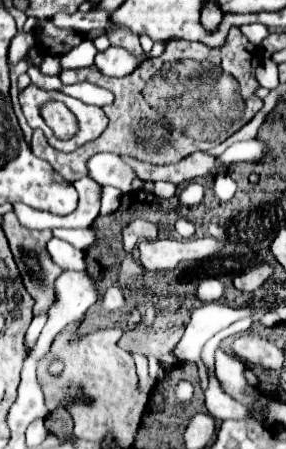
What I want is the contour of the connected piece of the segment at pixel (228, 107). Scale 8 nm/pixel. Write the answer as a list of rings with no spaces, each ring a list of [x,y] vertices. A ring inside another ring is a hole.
[[[233,27],[223,49],[211,49],[203,43],[181,39],[167,39],[161,57],[145,61],[131,75],[121,79],[105,77],[95,65],[85,69],[67,69],[61,75],[63,83],[89,81],[109,89],[115,95],[115,101],[105,107],[109,127],[99,139],[85,143],[73,153],[63,153],[55,147],[49,147],[45,135],[41,131],[35,131],[31,149],[37,157],[49,161],[51,167],[67,181],[77,181],[79,177],[85,177],[87,159],[101,151],[137,157],[139,161],[147,161],[153,165],[181,161],[193,151],[209,151],[225,141],[229,135],[233,135],[237,129],[241,129],[247,121],[251,121],[251,117],[261,109],[263,103],[255,97],[255,89],[259,87],[255,81],[255,69],[261,63],[261,55],[263,51],[251,45],[239,27]],[[163,67],[183,67],[187,75],[183,75],[183,87],[175,91],[175,99],[179,99],[179,103],[175,103],[175,111],[159,119],[159,115],[155,115],[155,107],[147,103],[147,95],[143,95],[143,91],[147,91],[147,83],[151,83],[151,79],[159,79],[159,71],[163,71]]]

